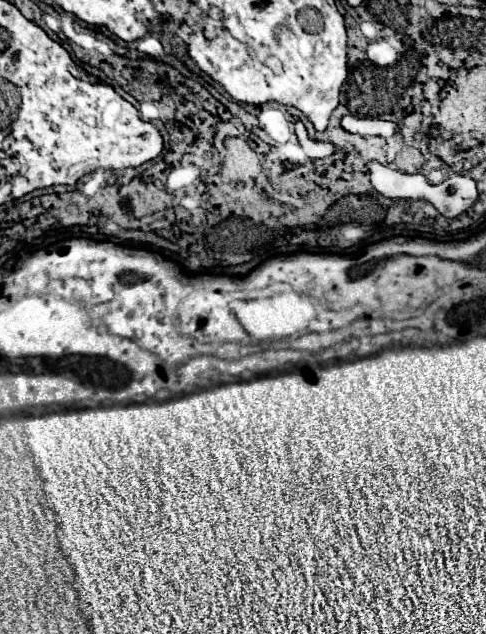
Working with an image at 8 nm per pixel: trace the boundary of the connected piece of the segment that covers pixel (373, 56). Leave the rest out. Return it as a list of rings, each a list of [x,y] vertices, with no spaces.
[[[385,40],[371,42],[367,46],[367,58],[373,64],[393,64],[397,60],[397,50],[391,44],[387,44]]]

